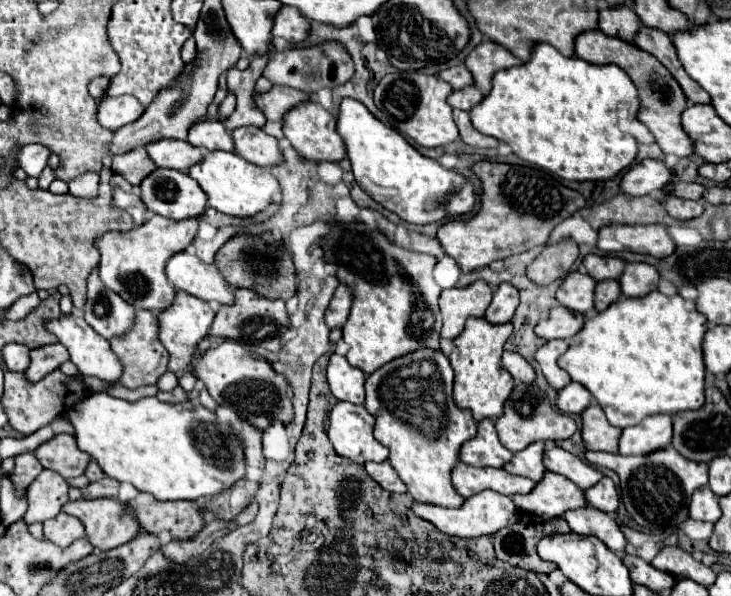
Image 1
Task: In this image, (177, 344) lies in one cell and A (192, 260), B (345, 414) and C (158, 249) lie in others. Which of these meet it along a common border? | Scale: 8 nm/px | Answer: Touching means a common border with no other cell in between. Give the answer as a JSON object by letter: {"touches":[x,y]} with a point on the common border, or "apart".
{"A":{"touches":[192,295]},"B":"apart","C":{"touches":[168,305]}}

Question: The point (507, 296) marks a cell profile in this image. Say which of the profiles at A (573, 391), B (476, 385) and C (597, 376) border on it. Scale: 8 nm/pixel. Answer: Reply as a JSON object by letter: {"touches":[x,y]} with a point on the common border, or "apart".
{"A":"apart","B":{"touches":[495,324]},"C":"apart"}

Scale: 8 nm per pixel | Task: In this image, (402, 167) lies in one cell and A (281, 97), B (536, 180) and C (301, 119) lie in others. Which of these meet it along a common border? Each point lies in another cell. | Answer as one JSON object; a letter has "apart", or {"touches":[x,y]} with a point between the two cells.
{"A":"apart","B":{"touches":[463,215]},"C":{"touches":[340,136]}}

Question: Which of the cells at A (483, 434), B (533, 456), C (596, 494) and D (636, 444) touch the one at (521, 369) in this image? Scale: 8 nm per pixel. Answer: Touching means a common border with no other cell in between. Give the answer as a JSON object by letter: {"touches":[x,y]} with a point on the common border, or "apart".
{"A":"apart","B":"apart","C":"apart","D":"apart"}

